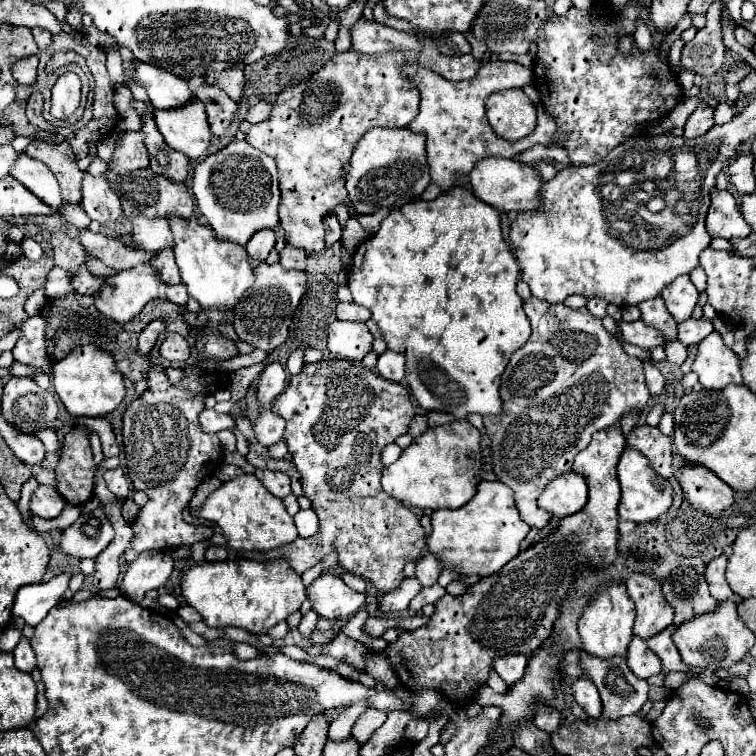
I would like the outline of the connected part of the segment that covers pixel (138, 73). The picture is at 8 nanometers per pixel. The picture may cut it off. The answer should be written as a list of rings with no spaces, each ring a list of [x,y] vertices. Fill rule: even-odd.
[[[135,60],[131,66],[133,66],[133,74],[125,74],[123,84],[143,86],[147,90],[149,100],[153,102],[153,108],[167,110],[171,106],[183,106],[187,98],[193,98],[193,92],[189,90],[187,80],[163,68],[157,68],[157,66],[139,62],[139,60]]]

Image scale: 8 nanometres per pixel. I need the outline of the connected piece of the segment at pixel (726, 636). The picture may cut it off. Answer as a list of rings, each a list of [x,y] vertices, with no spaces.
[[[723,602],[721,606],[717,606],[713,614],[693,618],[691,622],[685,622],[685,626],[679,626],[673,634],[673,642],[681,654],[683,664],[693,666],[693,668],[719,670],[719,668],[731,668],[733,664],[741,662],[741,658],[755,644],[755,636],[739,620],[735,604]]]

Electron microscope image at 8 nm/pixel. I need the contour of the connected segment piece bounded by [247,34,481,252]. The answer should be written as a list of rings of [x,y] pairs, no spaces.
[[[421,34],[421,38],[427,42],[423,54],[335,54],[309,80],[287,86],[275,98],[275,110],[269,120],[251,126],[247,142],[275,158],[279,168],[279,218],[289,246],[305,252],[325,248],[323,216],[333,212],[337,204],[351,204],[341,170],[357,142],[371,128],[405,128],[417,116],[421,94],[403,76],[407,62],[429,68],[447,80],[471,80],[481,68],[481,62],[473,56],[443,56],[429,36]]]

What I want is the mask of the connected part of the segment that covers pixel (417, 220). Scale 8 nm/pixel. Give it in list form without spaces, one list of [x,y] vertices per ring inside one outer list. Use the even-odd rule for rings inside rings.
[[[455,186],[453,190],[447,190],[439,194],[435,200],[425,202],[425,200],[415,200],[411,204],[405,204],[397,210],[391,210],[389,216],[381,222],[379,230],[369,236],[361,246],[357,246],[353,254],[353,264],[349,268],[349,290],[353,294],[353,302],[361,304],[371,310],[371,318],[377,322],[379,332],[393,352],[401,352],[405,356],[405,380],[411,386],[411,392],[415,400],[419,402],[421,408],[429,410],[445,410],[451,412],[457,420],[463,420],[469,412],[479,412],[479,414],[499,414],[501,410],[501,398],[499,398],[499,386],[501,386],[501,374],[511,358],[511,354],[523,344],[523,340],[529,338],[531,326],[527,322],[527,316],[523,312],[523,300],[515,292],[519,276],[519,266],[515,262],[515,256],[509,250],[509,244],[503,238],[501,230],[501,216],[499,212],[475,198],[475,194],[467,188]]]

